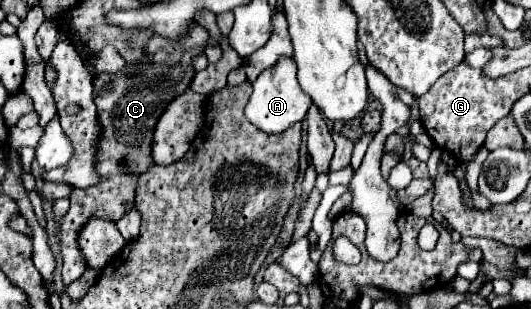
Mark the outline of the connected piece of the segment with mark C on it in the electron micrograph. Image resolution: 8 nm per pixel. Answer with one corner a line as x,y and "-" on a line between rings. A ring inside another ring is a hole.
191,23
191,31
187,31
187,35
179,39
179,43
171,43
171,39
163,39
161,35
155,35
147,43
147,57
149,57
147,63
157,63
163,67
147,69
145,73
139,73
135,77
125,77
125,71
119,71
115,75
97,75
95,87
101,87
103,83
113,85
111,93
95,99
99,121
103,125
103,137
99,141
99,153
97,153
97,171
101,173
103,181
95,187
73,189
69,197
71,209
61,221
61,255
63,255
63,283
65,285
79,279
83,271
87,269
75,243
75,235
79,227
83,227
83,223
91,215
117,221
133,205
137,175
141,175
143,171
147,171
147,167
153,165
153,159
151,159
153,125
157,123
157,117
163,113
167,103
189,87
195,75
195,69
191,67
191,59
193,55
203,51
203,45
207,43
207,39
209,39
207,29
199,23
-
177,61
181,61
181,65
169,69
169,65
-
123,159
127,161
125,165
123,165
-
127,171
133,173
135,177
125,177

